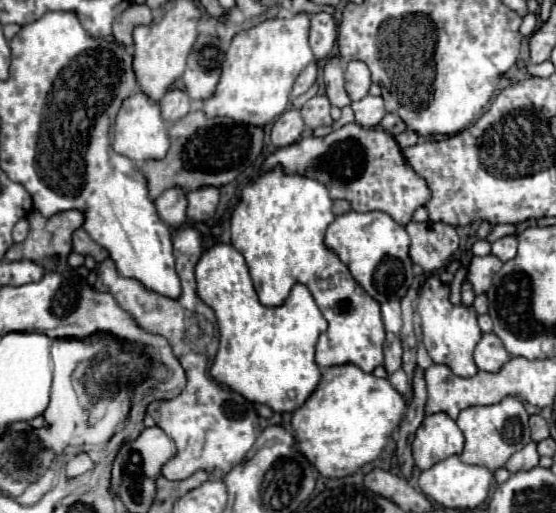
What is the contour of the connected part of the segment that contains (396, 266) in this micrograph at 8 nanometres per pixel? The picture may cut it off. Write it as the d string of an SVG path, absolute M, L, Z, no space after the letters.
M349 211L339 217L327 227L325 245L331 249L351 271L355 281L379 303L403 299L411 281L411 261L409 261L409 237L405 227L395 223L383 211L369 211L357 213Z

